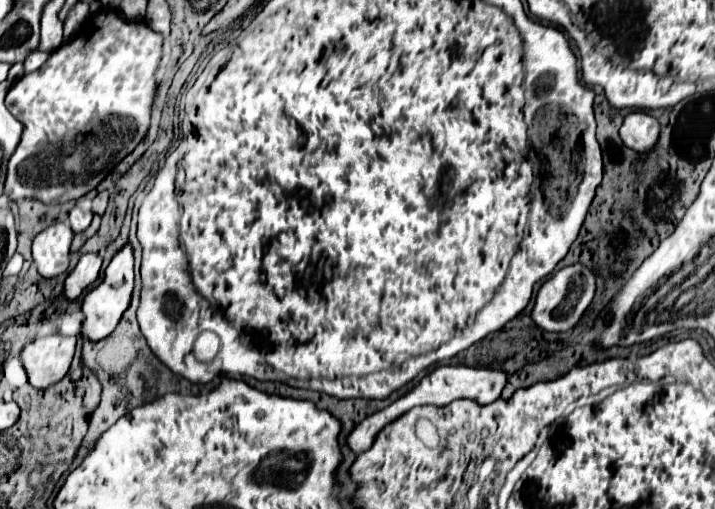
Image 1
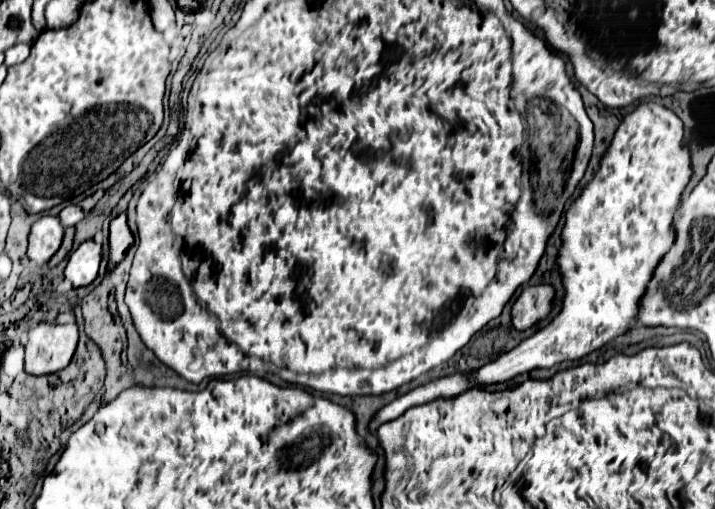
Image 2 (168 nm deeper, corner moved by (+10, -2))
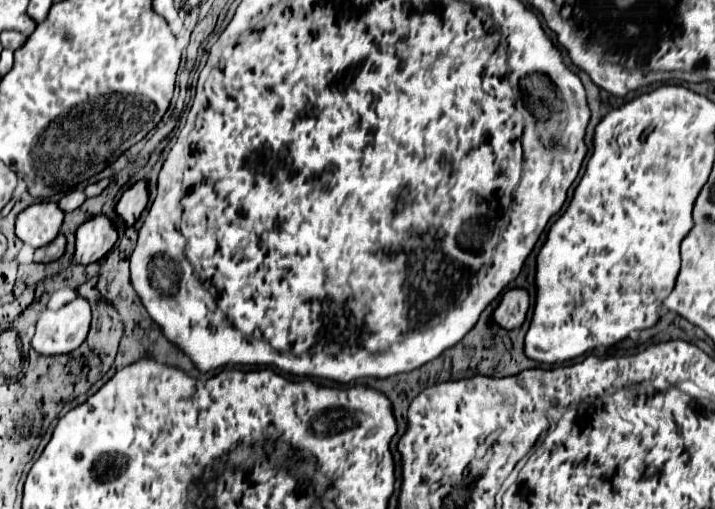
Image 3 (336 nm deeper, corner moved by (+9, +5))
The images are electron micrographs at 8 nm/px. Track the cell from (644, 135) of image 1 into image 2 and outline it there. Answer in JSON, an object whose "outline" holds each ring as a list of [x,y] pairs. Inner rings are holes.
{"outline":[[[640,104],[622,120],[598,174],[566,214],[566,226],[562,230],[564,244],[558,256],[566,292],[562,312],[546,328],[494,362],[468,374],[458,372],[430,380],[398,396],[374,414],[368,430],[378,430],[412,406],[438,398],[448,400],[472,388],[506,382],[534,368],[552,368],[564,360],[580,360],[624,334],[638,312],[638,300],[644,294],[648,278],[652,278],[656,264],[672,246],[672,216],[690,176],[692,168],[678,116],[660,104]]]}

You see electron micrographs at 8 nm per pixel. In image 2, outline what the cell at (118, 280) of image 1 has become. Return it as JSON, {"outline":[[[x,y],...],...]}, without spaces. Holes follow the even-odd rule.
{"outline":[[[120,214],[110,224],[110,254],[108,254],[108,270],[114,270],[126,256],[128,248],[134,244],[132,232],[126,224],[126,214]]]}

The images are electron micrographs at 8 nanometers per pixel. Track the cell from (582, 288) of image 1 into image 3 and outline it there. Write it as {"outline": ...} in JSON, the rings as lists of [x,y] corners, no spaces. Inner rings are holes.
{"outline":[[[507,289],[493,311],[493,321],[507,331],[517,329],[525,321],[527,309],[529,309],[529,293],[525,289]]]}

